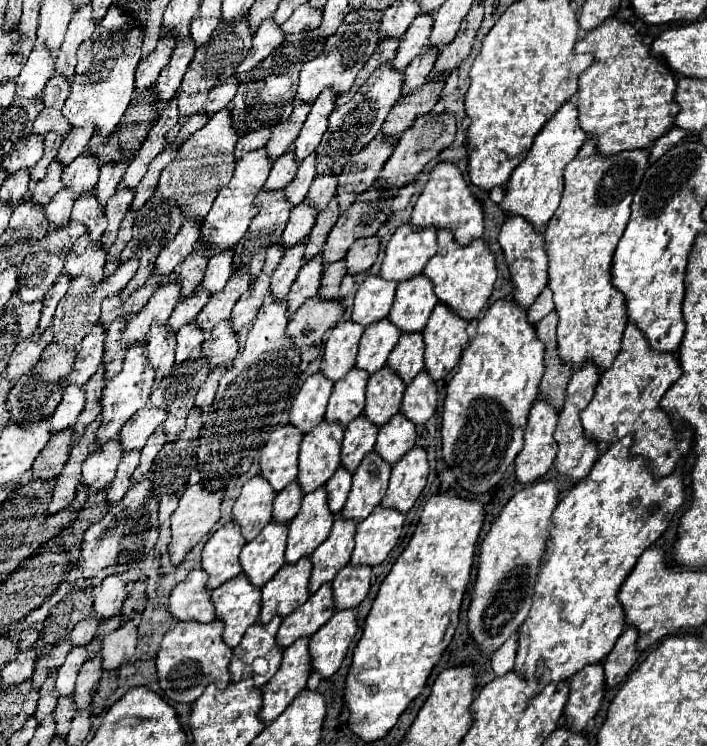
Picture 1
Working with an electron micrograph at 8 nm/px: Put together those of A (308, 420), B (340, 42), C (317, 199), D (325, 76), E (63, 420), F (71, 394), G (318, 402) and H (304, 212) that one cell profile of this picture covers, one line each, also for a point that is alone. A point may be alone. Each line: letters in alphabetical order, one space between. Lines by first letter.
A G
B D
C
E F
H

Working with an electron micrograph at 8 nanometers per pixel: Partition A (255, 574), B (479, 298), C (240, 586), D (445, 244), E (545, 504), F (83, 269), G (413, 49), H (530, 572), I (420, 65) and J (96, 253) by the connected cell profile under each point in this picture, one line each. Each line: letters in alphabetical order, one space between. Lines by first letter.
A
B D
C
E H
F J
G
I

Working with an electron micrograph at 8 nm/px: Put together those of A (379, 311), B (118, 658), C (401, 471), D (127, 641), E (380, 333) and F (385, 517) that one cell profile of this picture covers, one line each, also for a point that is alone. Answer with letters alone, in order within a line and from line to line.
A
B D
C
E
F

